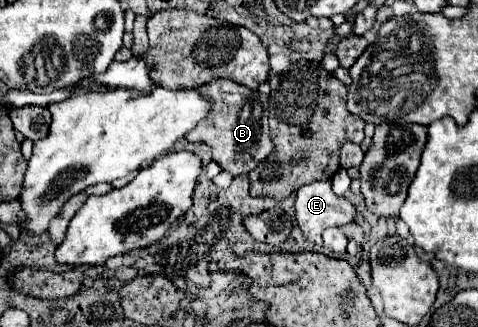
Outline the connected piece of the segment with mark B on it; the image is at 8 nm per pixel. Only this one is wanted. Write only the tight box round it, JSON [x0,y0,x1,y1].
[186,79,272,175]

